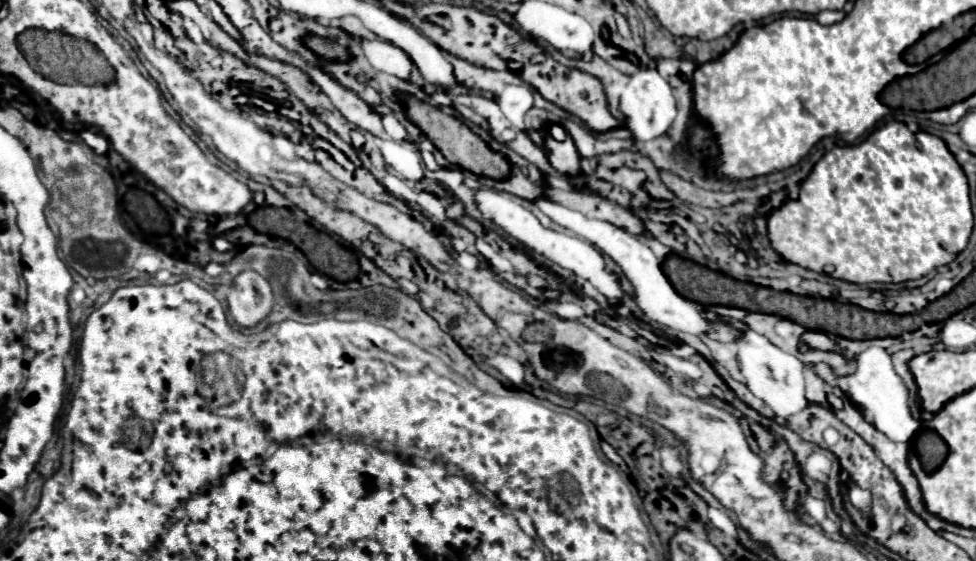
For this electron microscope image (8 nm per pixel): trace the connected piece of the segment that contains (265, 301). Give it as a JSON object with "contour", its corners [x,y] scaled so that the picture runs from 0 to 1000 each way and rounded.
{"contour":[[[251,481],[243,488],[235,524],[235,556],[245,581],[261,581],[280,549],[280,520],[276,503],[259,485]]]}

